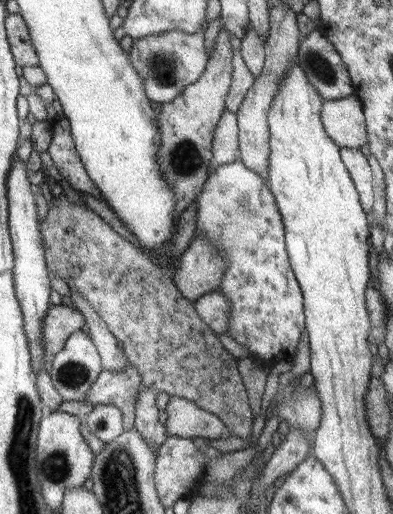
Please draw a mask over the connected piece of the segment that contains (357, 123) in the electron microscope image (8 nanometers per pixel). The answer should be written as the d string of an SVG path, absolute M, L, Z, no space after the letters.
M356 94L324 101L320 117L326 133L340 148L359 149L367 145L366 118Z

